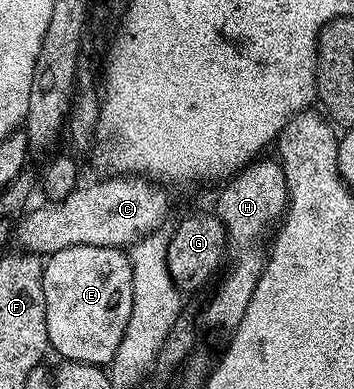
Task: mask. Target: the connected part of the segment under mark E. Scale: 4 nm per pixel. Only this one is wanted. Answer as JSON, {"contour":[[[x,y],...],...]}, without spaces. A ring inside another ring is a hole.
{"contour":[[[73,245],[69,249],[61,249],[50,255],[43,264],[43,288],[45,289],[45,325],[47,326],[47,341],[50,350],[56,351],[60,355],[58,358],[63,361],[96,365],[110,364],[117,349],[123,345],[125,329],[129,325],[129,313],[133,313],[133,265],[130,254],[118,247],[98,247],[97,245]]]}

